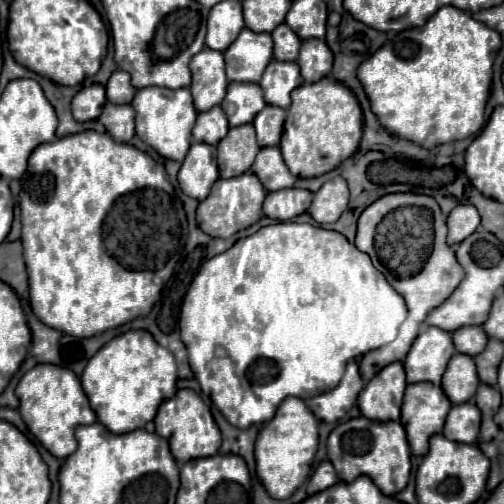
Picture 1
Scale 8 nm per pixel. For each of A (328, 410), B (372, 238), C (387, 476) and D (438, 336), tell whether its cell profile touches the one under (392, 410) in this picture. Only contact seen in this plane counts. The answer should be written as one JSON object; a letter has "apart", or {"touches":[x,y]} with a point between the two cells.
{"A":{"touches":[358,394]},"B":{"touches":[382,368]},"C":{"touches":[377,419]},"D":{"touches":[404,372]}}

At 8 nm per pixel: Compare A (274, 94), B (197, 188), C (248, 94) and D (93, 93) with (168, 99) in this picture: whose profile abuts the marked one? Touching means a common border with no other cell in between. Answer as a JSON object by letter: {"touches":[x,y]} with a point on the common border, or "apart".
{"A":"apart","B":{"touches":[186,152]},"C":"apart","D":"apart"}

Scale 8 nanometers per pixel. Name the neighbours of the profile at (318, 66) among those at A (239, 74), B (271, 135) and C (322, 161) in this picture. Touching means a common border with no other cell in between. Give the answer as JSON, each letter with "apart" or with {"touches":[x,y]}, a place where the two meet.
{"A":"apart","B":"apart","C":{"touches":[316,79]}}

